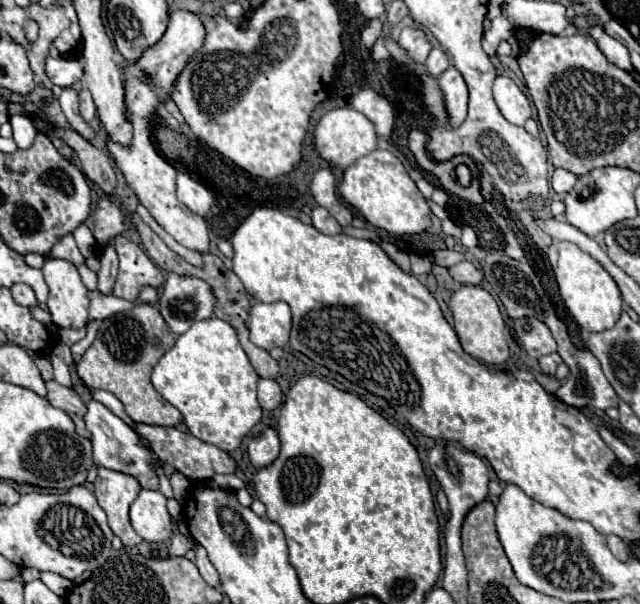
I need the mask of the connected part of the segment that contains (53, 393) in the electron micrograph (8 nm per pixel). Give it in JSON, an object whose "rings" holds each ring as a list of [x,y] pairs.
{"rings":[[[47,381],[47,391],[49,391],[47,401],[49,401],[53,407],[63,409],[63,411],[73,419],[73,423],[75,423],[75,427],[77,427],[77,433],[79,433],[81,437],[89,437],[89,431],[85,429],[85,421],[83,421],[83,417],[85,417],[85,413],[87,413],[87,407],[85,407],[85,403],[81,401],[81,397],[79,397],[73,389],[67,389],[67,387],[59,385],[57,381]]]}

